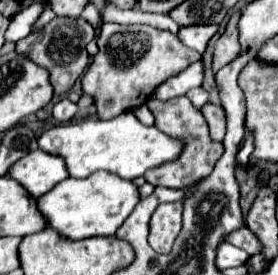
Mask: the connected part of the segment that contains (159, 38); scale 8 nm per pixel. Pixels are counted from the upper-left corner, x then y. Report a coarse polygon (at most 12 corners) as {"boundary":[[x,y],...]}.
{"boundary":[[104,24],[82,90],[102,120],[200,60],[176,34]]}

